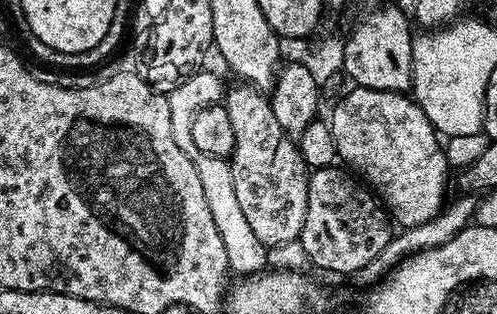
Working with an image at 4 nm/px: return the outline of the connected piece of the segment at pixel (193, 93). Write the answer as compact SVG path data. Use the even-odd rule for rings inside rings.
M205 70L195 72L183 84L177 84L168 92L176 146L180 146L184 154L188 154L192 166L196 166L196 174L200 174L200 186L204 186L204 198L208 202L208 210L212 210L212 222L216 222L216 230L220 230L220 238L224 241L224 246L230 249L231 273L258 274L267 265L275 271L303 271L310 263L302 242L297 239L267 249L266 245L260 242L260 238L256 238L250 223L244 219L240 202L236 199L229 159L221 160L212 154L203 154L196 146L196 142L192 142L192 118L196 118L201 108L219 103L223 96L224 83L222 84L221 78L216 73L205 72ZM266 260L269 264L266 264Z

